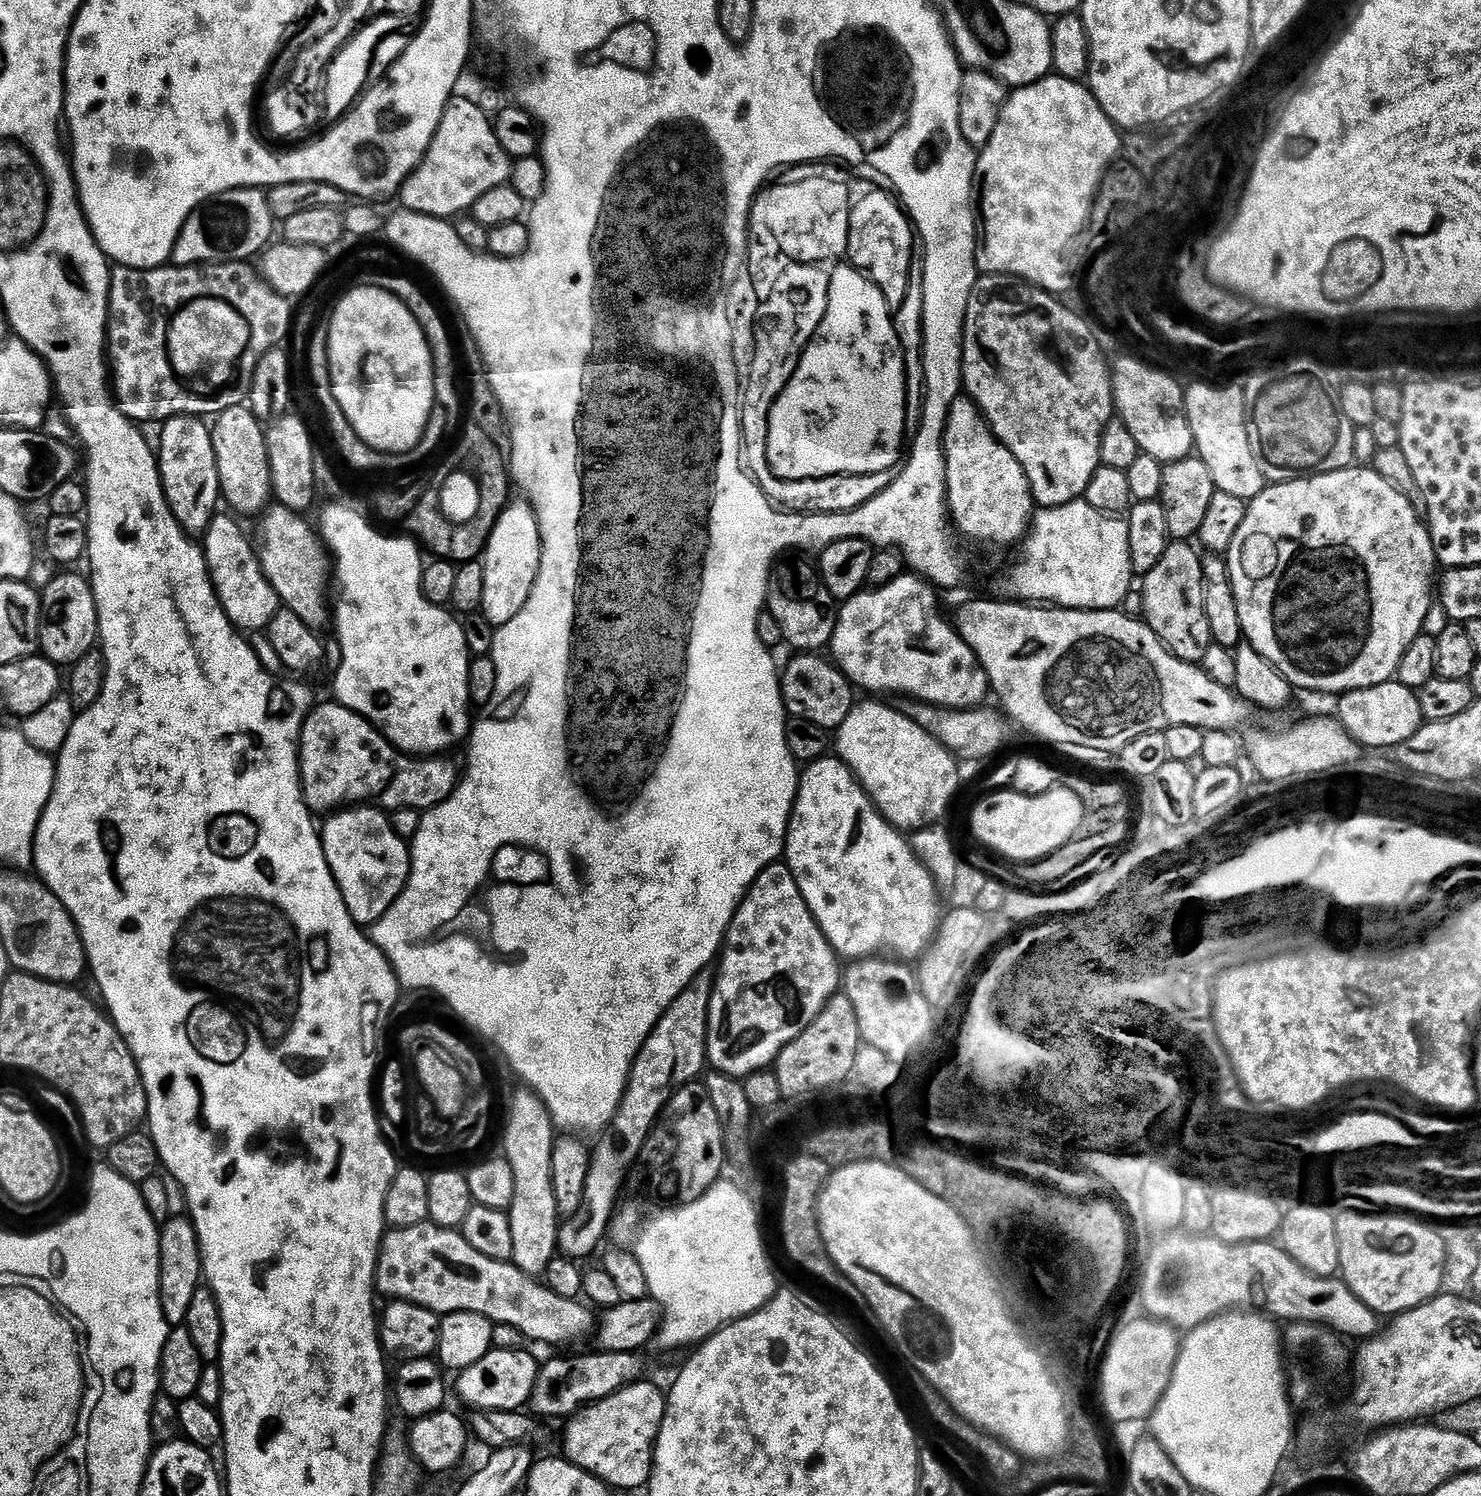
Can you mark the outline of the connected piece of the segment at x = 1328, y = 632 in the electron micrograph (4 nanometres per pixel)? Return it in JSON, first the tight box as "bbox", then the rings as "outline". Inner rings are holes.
{"bbox":[1226,467,1438,694],"outline":[[[1356,467],[1304,474],[1299,478],[1288,478],[1264,488],[1262,494],[1247,501],[1242,526],[1238,526],[1238,534],[1234,534],[1234,542],[1230,542],[1226,553],[1243,639],[1250,646],[1254,646],[1254,650],[1258,650],[1262,658],[1269,660],[1296,690],[1305,688],[1308,692],[1343,694],[1350,690],[1362,690],[1366,686],[1378,686],[1393,679],[1402,662],[1402,654],[1406,654],[1410,642],[1414,642],[1414,638],[1418,638],[1425,631],[1424,623],[1428,620],[1432,600],[1434,604],[1434,581],[1438,576],[1438,565],[1427,523],[1421,517],[1420,520],[1416,517],[1417,505],[1408,500],[1406,494],[1390,486],[1390,482],[1386,482],[1386,478],[1382,478],[1382,474],[1378,474],[1372,467]]]}

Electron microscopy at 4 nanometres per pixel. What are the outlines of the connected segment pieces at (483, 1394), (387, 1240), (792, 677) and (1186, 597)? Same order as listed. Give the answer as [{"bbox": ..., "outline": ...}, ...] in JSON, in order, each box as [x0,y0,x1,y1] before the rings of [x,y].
[{"bbox":[454,1347,541,1412],"outline":[[[493,1347],[492,1351],[488,1352],[482,1358],[478,1358],[478,1362],[474,1362],[474,1366],[465,1368],[459,1373],[454,1380],[454,1392],[461,1396],[466,1403],[469,1404],[469,1409],[485,1412],[486,1410],[502,1410],[503,1412],[515,1412],[523,1409],[525,1405],[532,1399],[532,1391],[536,1385],[536,1375],[540,1373],[541,1365],[536,1364],[534,1357],[528,1353],[528,1350],[502,1350],[501,1348]]]},{"bbox":[376,1222,594,1344],"outline":[[[431,1222],[385,1231],[376,1263],[376,1286],[379,1295],[389,1296],[389,1301],[406,1300],[437,1314],[482,1314],[493,1324],[514,1326],[529,1341],[537,1340],[540,1344],[568,1344],[571,1340],[582,1339],[594,1328],[593,1309],[587,1303],[580,1304],[579,1299],[571,1300],[562,1298],[562,1294],[554,1294],[547,1284],[537,1277],[527,1276],[516,1264],[498,1258],[486,1258],[486,1254],[474,1250],[474,1246],[466,1242],[463,1231],[443,1228]]]},{"bbox":[780,654,854,730],"outline":[[[796,654],[796,657],[784,668],[784,681],[780,684],[780,692],[784,695],[784,704],[788,707],[787,715],[789,717],[797,716],[806,718],[809,722],[818,722],[818,726],[829,730],[839,728],[840,724],[850,714],[854,703],[854,686],[844,677],[843,672],[836,667],[831,659],[825,658],[820,654]]]},{"bbox":[1142,542,1214,662],"outline":[[[1188,542],[1169,543],[1166,554],[1162,554],[1162,558],[1158,558],[1158,566],[1154,566],[1154,570],[1143,573],[1144,613],[1142,613],[1142,619],[1144,623],[1151,626],[1154,634],[1158,634],[1160,641],[1175,656],[1183,660],[1198,662],[1214,641],[1210,630],[1210,618],[1206,618],[1206,594],[1202,590],[1202,566],[1204,561],[1201,553],[1196,553],[1191,548],[1192,546]]]}]

